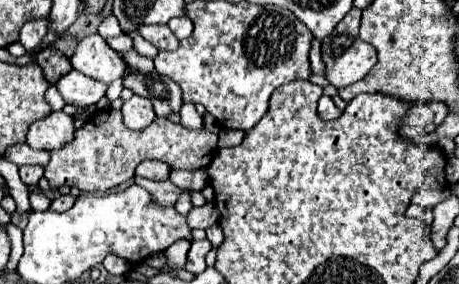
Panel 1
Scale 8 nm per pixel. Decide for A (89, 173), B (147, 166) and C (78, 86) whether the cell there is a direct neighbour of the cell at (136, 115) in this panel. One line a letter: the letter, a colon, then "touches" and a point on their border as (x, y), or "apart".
A: touches (134, 129)
B: apart
C: apart

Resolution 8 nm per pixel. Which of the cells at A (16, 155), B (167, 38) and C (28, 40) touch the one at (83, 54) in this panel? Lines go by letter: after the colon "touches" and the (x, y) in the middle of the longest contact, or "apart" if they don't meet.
A: apart
B: apart
C: apart

